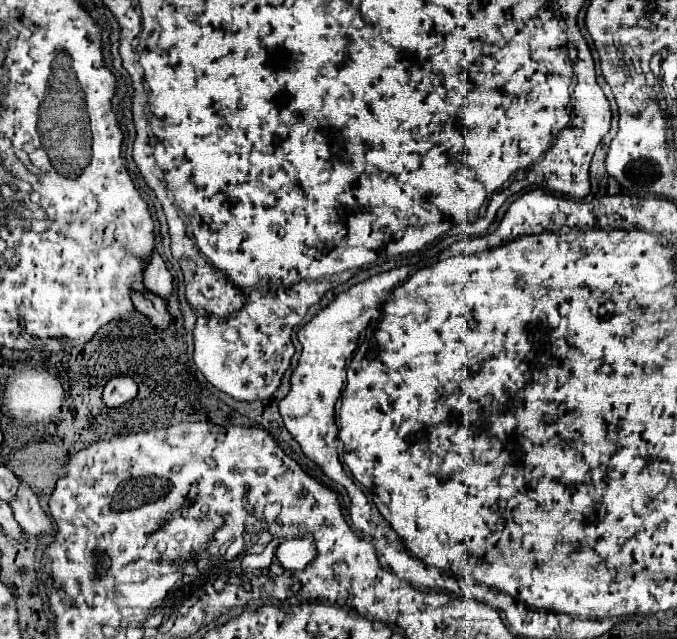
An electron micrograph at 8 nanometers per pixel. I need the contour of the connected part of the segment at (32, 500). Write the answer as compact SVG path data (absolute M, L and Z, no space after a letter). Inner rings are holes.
M20 480L16 498L12 498L8 504L12 508L14 520L20 524L20 528L24 532L36 536L36 534L42 534L42 532L50 532L52 530L50 518L42 512L40 504L38 504L38 498L34 496L34 492L28 488L26 482Z

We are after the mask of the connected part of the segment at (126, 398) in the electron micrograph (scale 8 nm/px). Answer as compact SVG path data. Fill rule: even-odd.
M116 376L104 386L104 404L108 408L122 406L122 404L130 402L136 396L136 390L138 390L138 386L132 378Z

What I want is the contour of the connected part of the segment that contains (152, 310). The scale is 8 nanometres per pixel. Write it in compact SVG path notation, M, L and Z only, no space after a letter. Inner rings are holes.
M132 290L132 304L138 312L146 314L156 328L166 328L170 324L170 316L166 312L166 302L158 298L158 294L152 294L150 290L138 292Z

